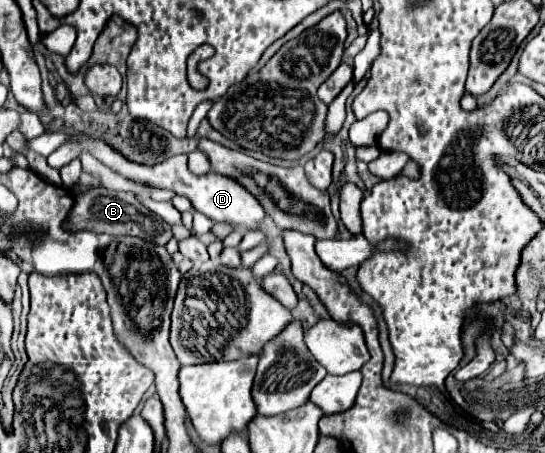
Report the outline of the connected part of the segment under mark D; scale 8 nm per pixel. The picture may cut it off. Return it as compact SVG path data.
M76 133L58 151L54 151L52 155L48 155L48 165L54 167L54 169L62 169L64 165L68 165L68 163L76 159L82 149L86 149L88 153L92 153L98 161L102 161L112 171L116 171L116 173L120 173L120 175L124 175L124 177L128 177L132 181L142 181L142 183L148 183L152 187L170 189L174 193L178 193L178 195L188 197L192 201L194 209L198 209L200 213L204 213L212 221L218 221L218 223L224 221L224 223L230 223L230 225L240 227L240 229L256 229L258 223L264 219L264 209L258 203L258 199L250 191L246 191L242 185L238 185L238 181L226 179L226 177L222 177L220 173L214 173L214 171L210 171L206 175L194 175L194 173L190 173L186 155L174 155L168 161L164 161L160 165L154 165L154 167L136 165L132 161L126 161L126 157L122 157L120 153L116 153L104 141L98 141L98 139L92 139L88 135Z

